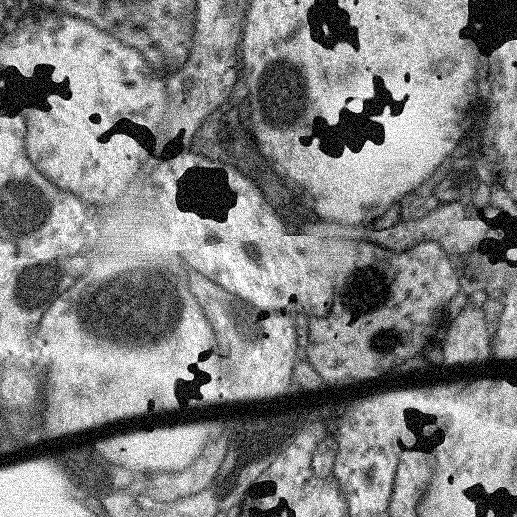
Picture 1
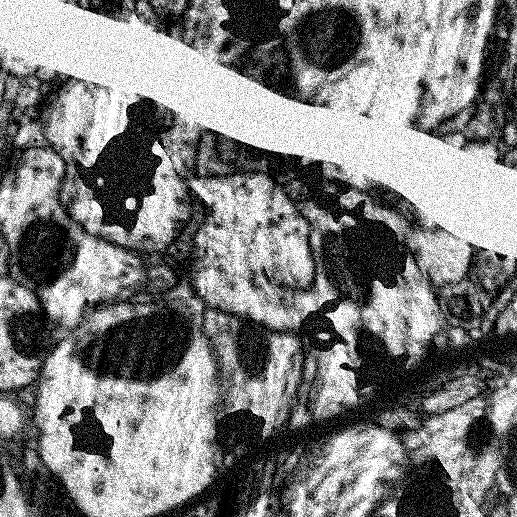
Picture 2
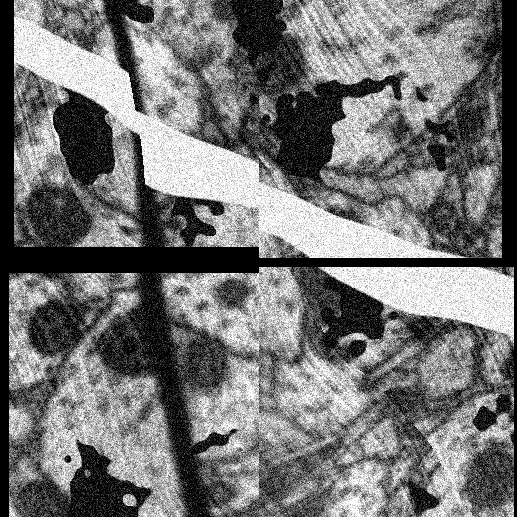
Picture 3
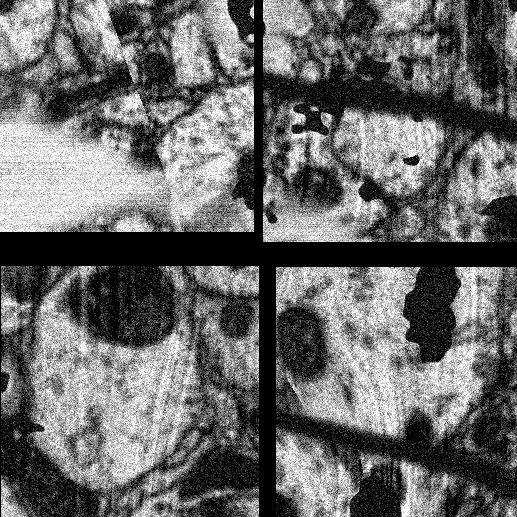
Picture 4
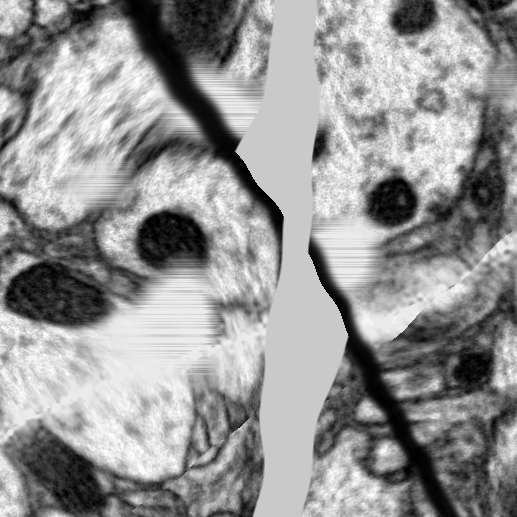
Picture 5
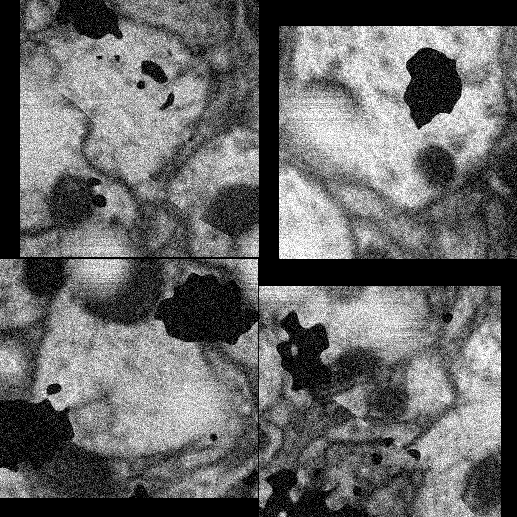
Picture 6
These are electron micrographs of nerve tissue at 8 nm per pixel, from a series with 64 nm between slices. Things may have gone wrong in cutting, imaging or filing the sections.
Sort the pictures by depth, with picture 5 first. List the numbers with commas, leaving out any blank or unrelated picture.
5, 6, 4, 3, 1, 2

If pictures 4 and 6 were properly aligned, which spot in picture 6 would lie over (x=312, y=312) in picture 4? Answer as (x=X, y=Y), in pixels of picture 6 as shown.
(x=341, y=81)

